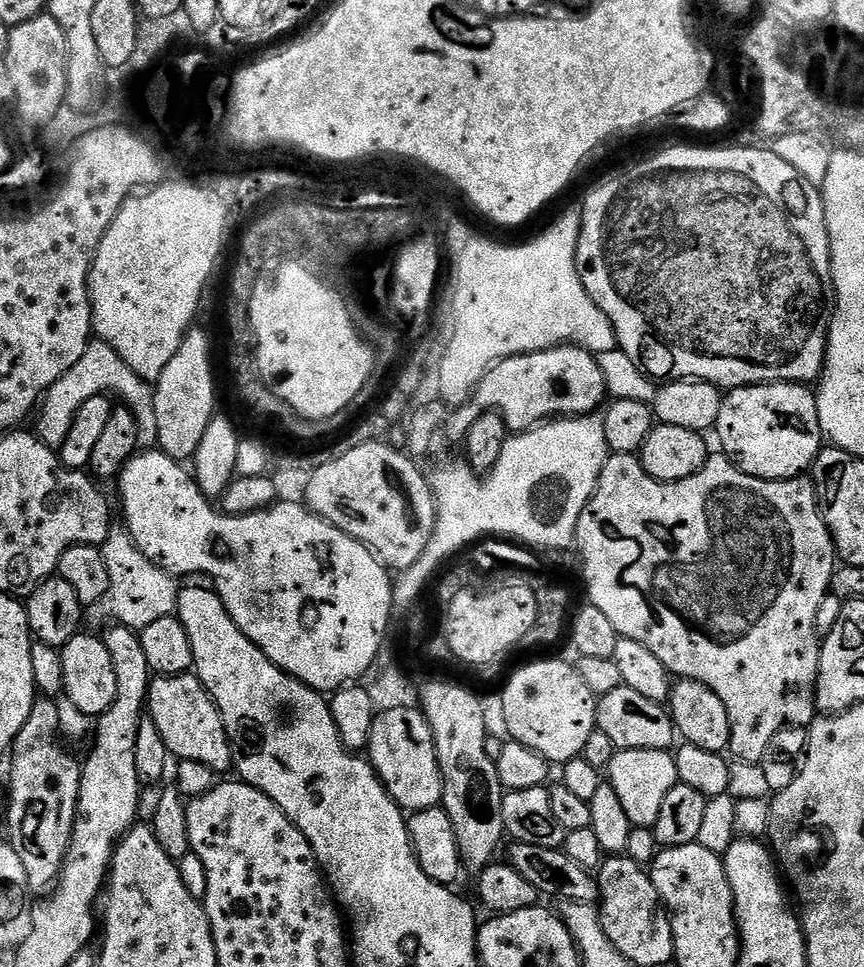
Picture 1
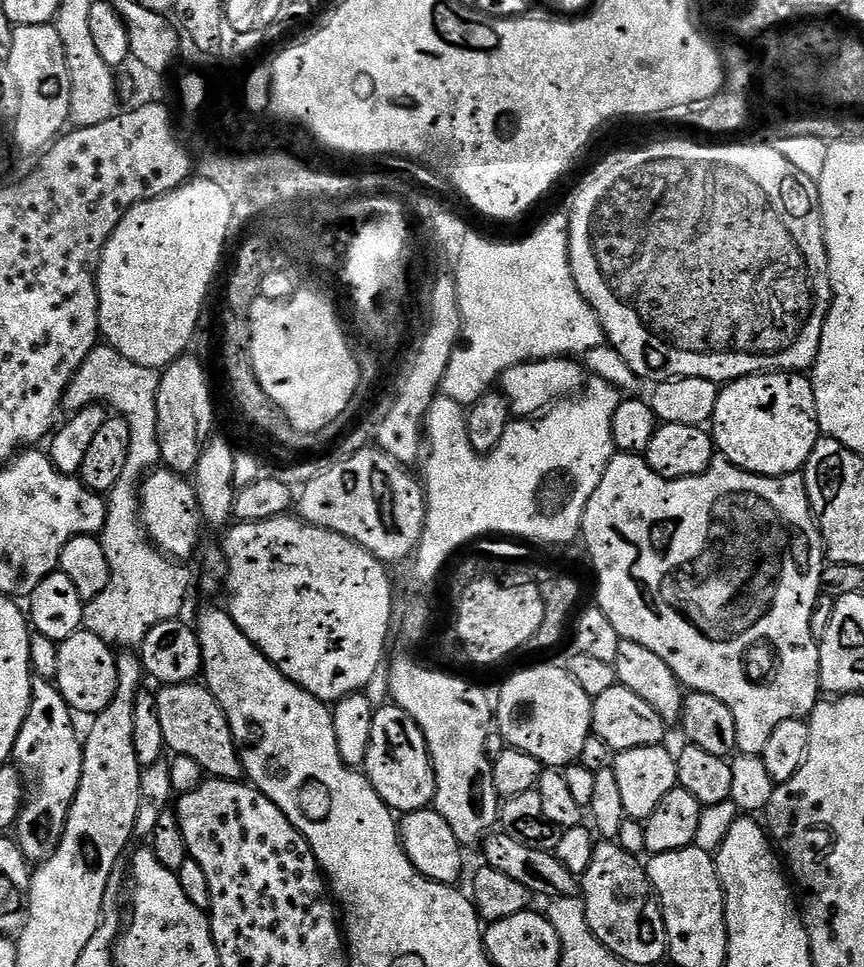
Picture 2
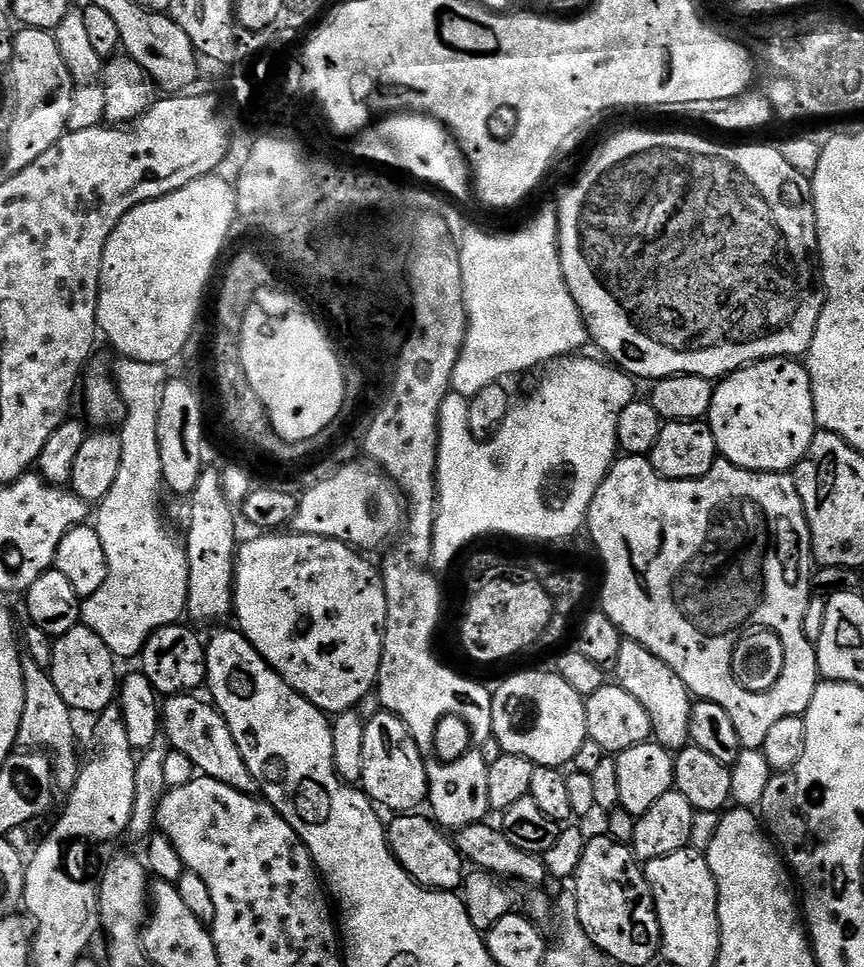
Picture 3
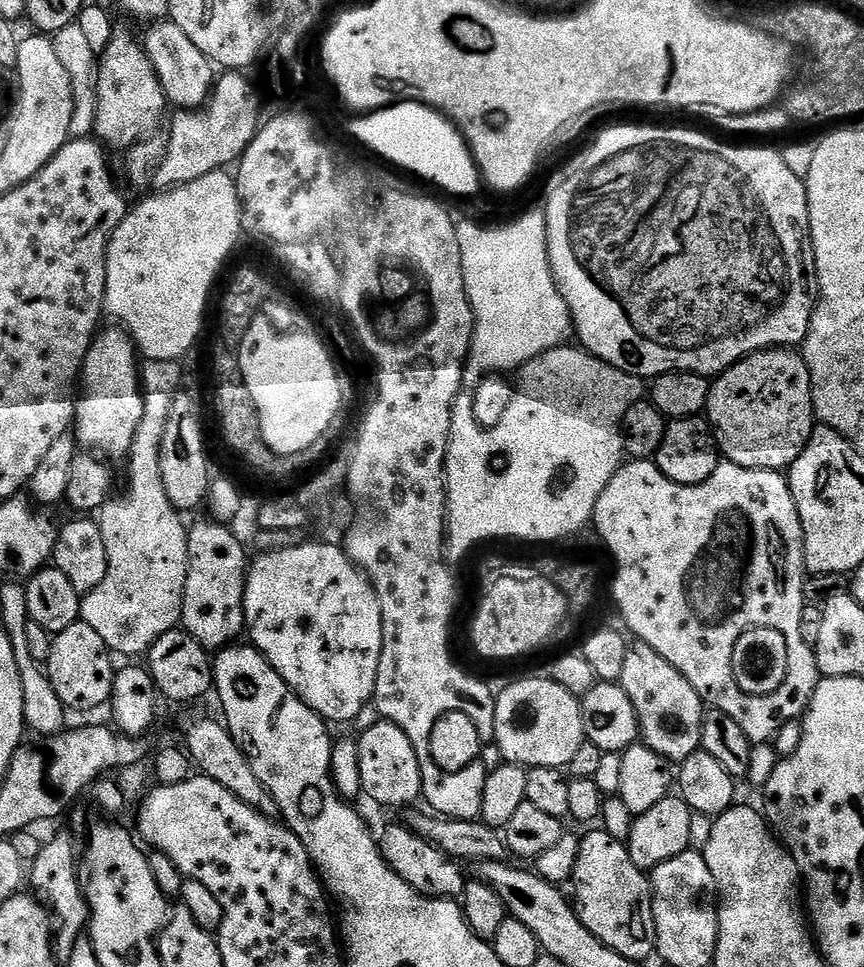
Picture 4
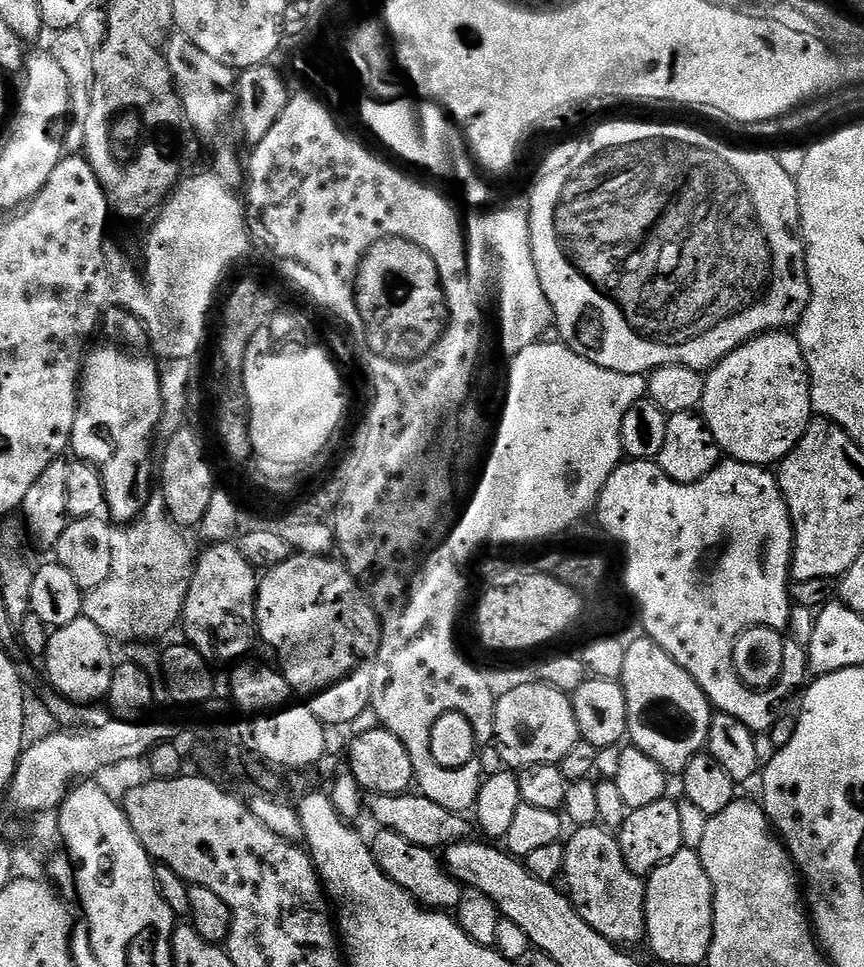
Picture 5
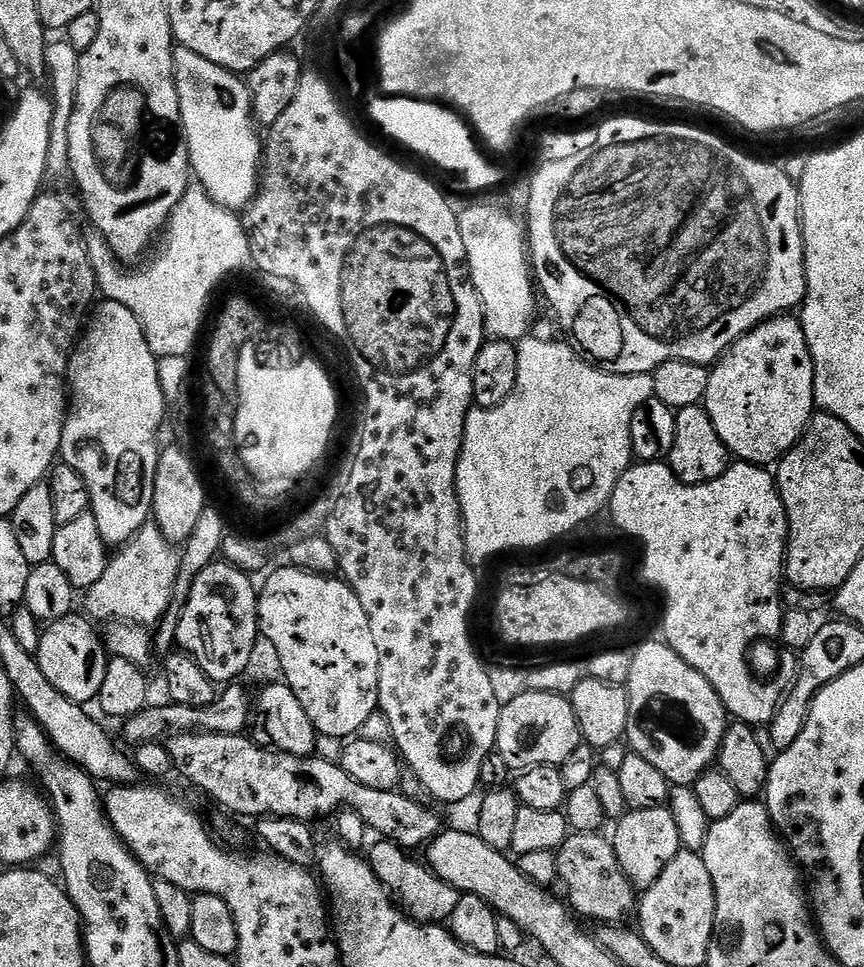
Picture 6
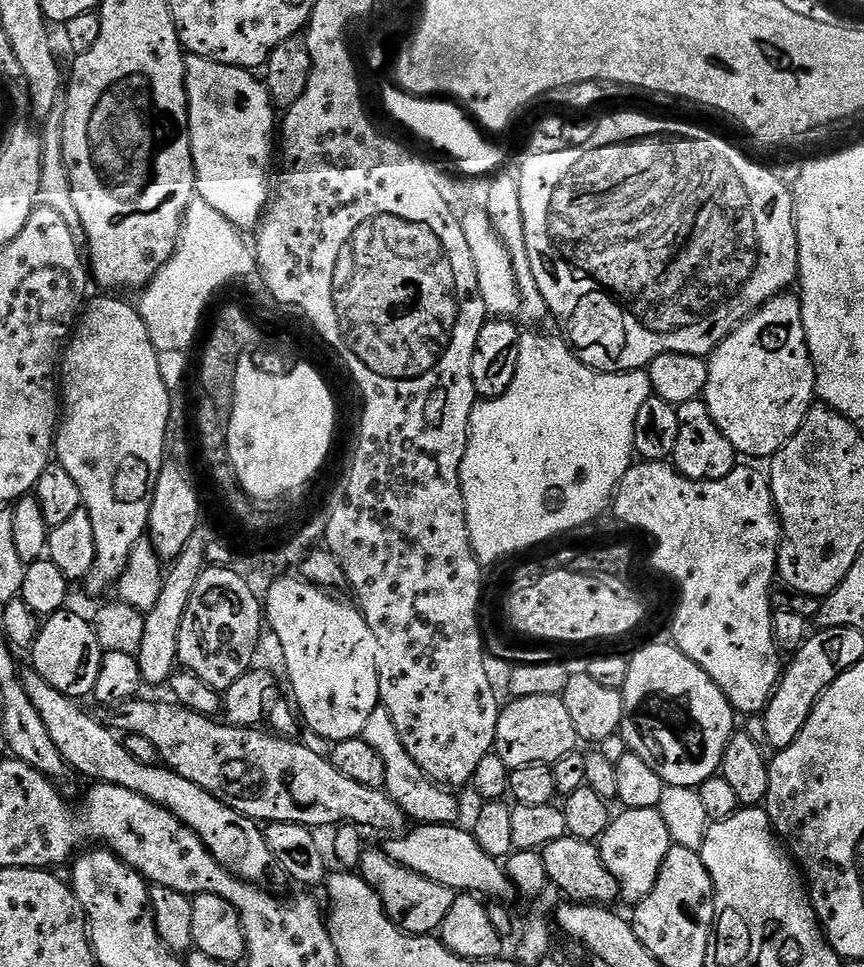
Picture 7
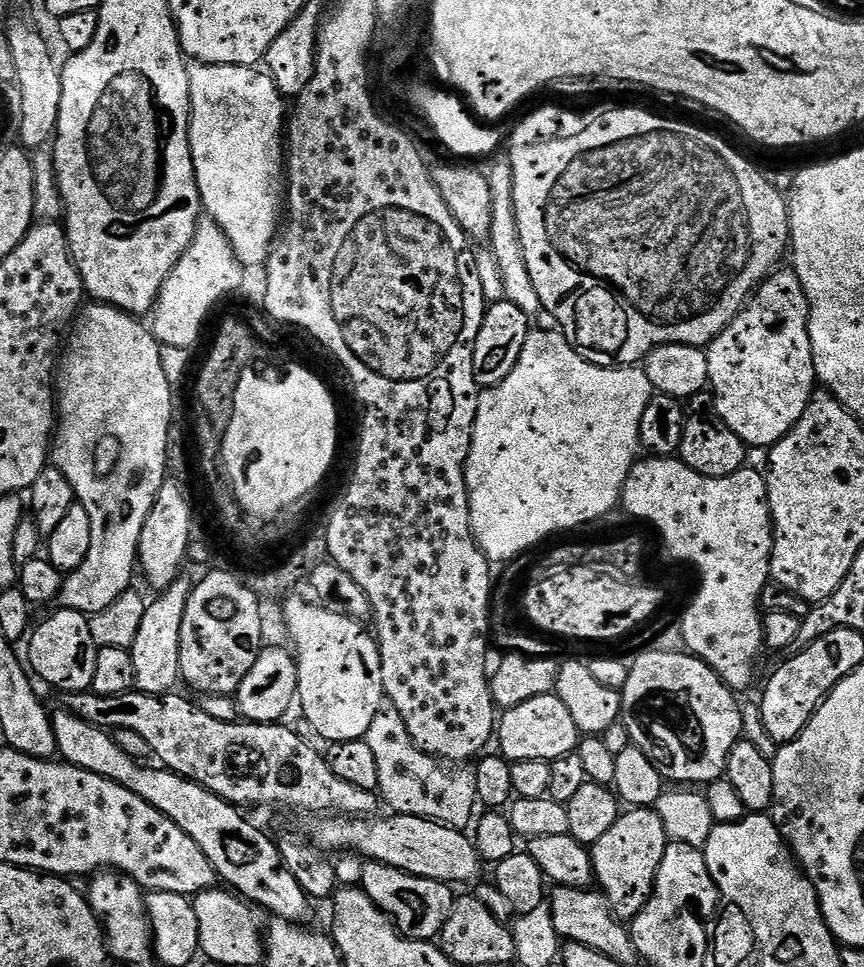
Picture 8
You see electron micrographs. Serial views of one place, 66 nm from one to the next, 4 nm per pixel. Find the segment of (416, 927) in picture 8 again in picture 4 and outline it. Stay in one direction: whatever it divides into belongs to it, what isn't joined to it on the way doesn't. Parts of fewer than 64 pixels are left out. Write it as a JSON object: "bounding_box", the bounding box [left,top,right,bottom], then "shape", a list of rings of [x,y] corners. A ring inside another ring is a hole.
{"bounding_box":[378,823,466,900],"shape":[[[407,823],[388,824],[384,828],[384,833],[379,833],[378,843],[382,858],[420,896],[426,896],[430,900],[456,900],[463,897],[466,875],[459,863],[452,857],[446,855],[441,848],[426,842],[413,828],[409,828]]]}

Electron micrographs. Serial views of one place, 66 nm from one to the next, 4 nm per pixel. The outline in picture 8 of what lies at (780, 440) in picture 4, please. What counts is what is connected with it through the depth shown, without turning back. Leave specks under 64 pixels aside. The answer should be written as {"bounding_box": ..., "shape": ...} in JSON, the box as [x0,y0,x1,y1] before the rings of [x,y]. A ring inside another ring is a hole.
{"bounding_box":[708,270,818,449],"shape":[[[777,270],[760,283],[730,326],[708,345],[714,411],[749,449],[771,449],[802,418],[818,388],[808,333],[808,299],[795,271]]]}

